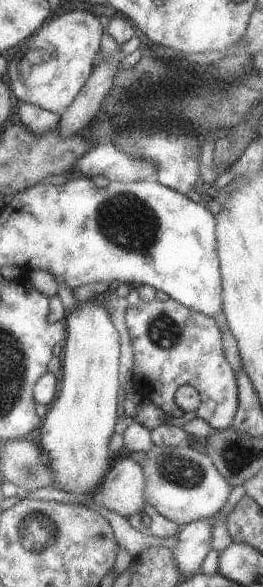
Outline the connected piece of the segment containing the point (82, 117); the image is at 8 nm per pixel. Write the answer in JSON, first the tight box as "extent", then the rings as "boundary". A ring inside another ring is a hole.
{"extent":[56,34,122,137],"boundary":[[[106,34],[100,39],[98,52],[102,55],[102,60],[91,71],[73,102],[60,111],[60,119],[56,124],[59,137],[69,137],[87,128],[89,121],[97,115],[99,105],[112,85],[117,65],[122,60],[119,53],[122,52],[119,45]]]}

